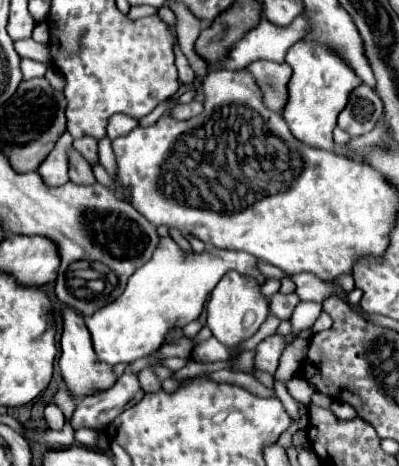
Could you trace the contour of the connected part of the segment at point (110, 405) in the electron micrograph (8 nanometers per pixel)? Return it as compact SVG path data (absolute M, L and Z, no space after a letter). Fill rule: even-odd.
M124 373L119 377L118 381L112 388L82 398L82 400L76 404L74 414L70 416L70 420L66 420L66 424L64 424L64 428L62 428L60 432L48 430L48 432L42 434L42 436L34 436L34 434L28 432L28 438L30 438L30 440L36 440L36 442L46 442L46 444L58 448L58 446L70 446L70 444L72 444L72 430L78 430L78 428L104 430L104 428L106 428L106 426L108 426L108 424L110 424L122 410L126 410L126 406L132 406L134 402L140 402L140 400L142 400L142 396L144 396L142 386L140 386L138 380L135 380L136 379L131 379L131 374Z

